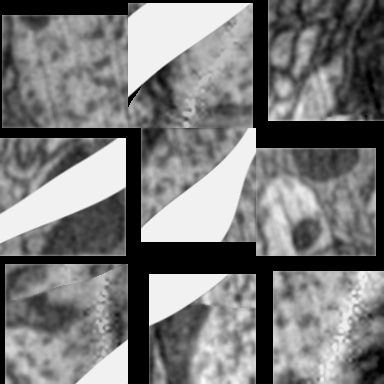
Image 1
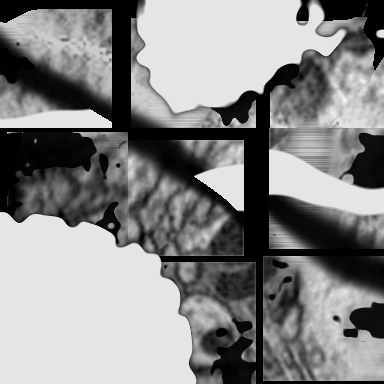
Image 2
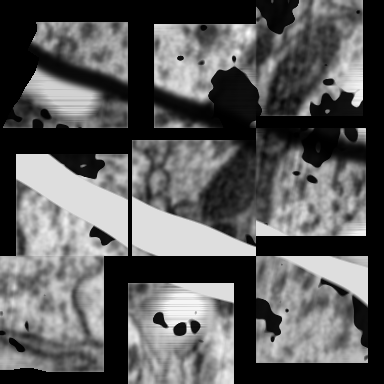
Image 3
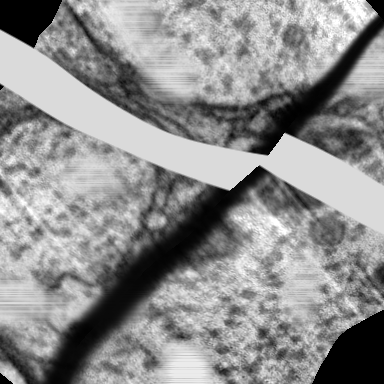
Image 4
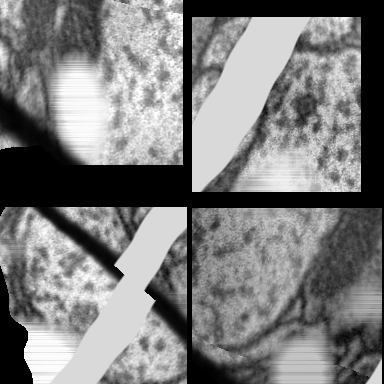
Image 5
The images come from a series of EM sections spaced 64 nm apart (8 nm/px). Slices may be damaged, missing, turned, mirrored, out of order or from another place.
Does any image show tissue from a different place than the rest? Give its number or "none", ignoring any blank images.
none

